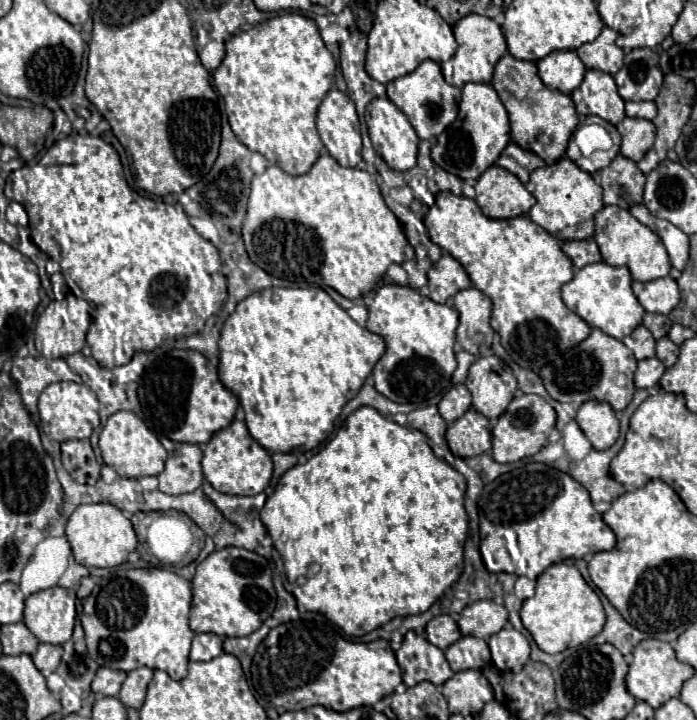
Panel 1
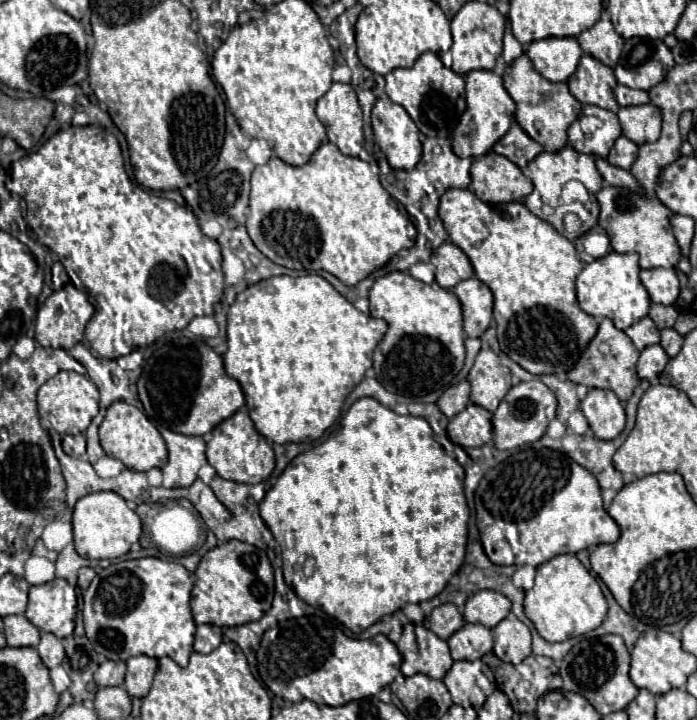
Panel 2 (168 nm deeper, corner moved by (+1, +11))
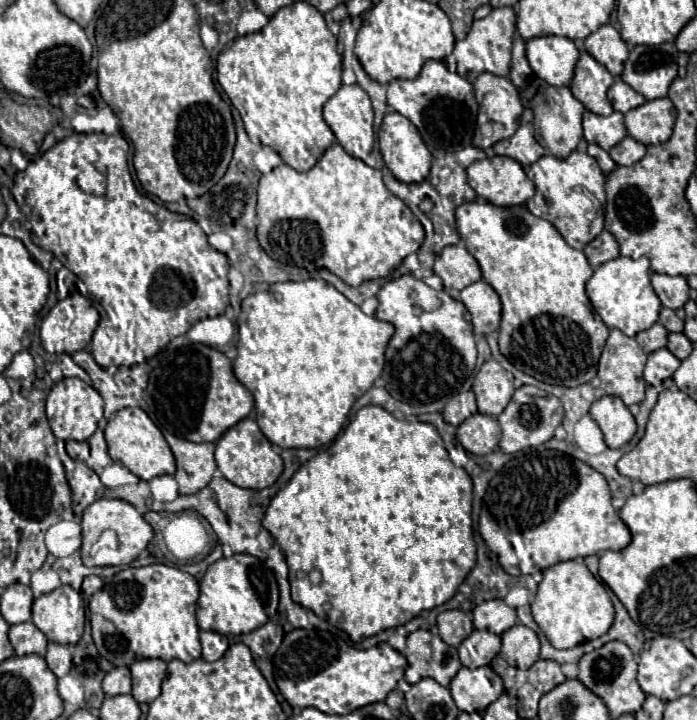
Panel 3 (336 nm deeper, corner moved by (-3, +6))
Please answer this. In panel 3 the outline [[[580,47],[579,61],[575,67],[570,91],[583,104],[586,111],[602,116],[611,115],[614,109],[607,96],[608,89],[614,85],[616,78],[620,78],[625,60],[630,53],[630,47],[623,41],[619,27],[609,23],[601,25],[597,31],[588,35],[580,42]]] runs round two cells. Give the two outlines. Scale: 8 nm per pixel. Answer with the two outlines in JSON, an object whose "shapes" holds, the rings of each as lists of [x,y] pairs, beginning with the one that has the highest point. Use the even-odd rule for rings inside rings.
{"shapes":[[[[601,25],[597,31],[580,42],[580,47],[603,65],[613,78],[620,78],[630,47],[623,41],[617,25]]],[[[581,49],[579,61],[570,84],[573,93],[586,111],[608,116],[614,113],[607,93],[616,78],[598,63],[590,53]]]]}

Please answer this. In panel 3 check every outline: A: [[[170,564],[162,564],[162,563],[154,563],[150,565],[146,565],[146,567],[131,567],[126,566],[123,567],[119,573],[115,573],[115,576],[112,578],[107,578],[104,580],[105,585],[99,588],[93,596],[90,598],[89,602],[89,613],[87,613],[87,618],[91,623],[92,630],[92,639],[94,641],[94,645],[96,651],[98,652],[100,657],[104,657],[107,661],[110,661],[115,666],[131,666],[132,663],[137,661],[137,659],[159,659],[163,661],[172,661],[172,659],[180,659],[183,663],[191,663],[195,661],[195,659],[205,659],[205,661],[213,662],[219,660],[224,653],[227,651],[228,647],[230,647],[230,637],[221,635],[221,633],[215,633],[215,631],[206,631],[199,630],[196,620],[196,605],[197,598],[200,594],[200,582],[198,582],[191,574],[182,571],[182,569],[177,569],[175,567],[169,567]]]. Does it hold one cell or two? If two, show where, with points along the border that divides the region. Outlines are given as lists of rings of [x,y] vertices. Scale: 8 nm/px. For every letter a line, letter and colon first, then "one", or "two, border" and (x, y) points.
A: two, border (200, 630), (200, 644), (201, 657)

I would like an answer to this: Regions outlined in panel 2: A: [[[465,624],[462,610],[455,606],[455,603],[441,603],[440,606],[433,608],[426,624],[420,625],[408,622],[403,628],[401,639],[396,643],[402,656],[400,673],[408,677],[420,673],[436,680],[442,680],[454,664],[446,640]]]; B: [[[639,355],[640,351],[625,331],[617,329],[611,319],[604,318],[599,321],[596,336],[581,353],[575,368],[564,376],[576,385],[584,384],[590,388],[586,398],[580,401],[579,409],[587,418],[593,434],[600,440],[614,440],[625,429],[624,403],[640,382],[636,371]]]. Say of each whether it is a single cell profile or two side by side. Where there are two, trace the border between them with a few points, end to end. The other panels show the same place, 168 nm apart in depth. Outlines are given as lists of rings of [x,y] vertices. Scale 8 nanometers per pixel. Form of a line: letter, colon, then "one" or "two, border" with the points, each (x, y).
A: two, border (426, 623), (436, 635), (445, 640)
B: two, border (590, 389), (595, 387), (610, 389), (623, 403)

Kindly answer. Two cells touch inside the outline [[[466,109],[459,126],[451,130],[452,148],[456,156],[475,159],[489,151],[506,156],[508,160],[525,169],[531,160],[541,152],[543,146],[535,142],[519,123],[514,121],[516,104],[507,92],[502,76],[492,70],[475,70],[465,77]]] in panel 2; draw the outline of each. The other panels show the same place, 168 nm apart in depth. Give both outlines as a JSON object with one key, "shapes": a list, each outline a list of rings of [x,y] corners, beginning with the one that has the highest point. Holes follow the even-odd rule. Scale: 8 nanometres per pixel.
{"shapes":[[[[475,70],[465,77],[466,109],[459,126],[451,130],[452,148],[456,156],[475,159],[492,151],[495,143],[509,131],[514,122],[516,104],[507,92],[502,76],[492,70]]],[[[514,121],[509,127],[509,131],[498,140],[492,148],[500,156],[506,156],[508,160],[517,164],[520,169],[525,169],[531,160],[535,159],[541,152],[544,152],[543,146],[535,142],[519,123]]]]}

